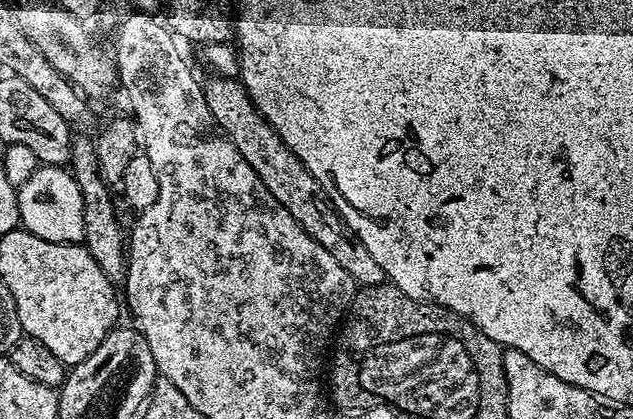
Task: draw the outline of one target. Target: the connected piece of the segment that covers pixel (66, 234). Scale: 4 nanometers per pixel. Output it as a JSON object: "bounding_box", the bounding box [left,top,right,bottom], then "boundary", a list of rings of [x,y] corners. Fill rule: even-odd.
{"bounding_box":[18,164,85,245],"boundary":[[[40,164],[29,183],[18,186],[19,220],[22,228],[28,229],[49,243],[74,245],[82,242],[85,223],[83,222],[83,196],[77,187],[74,176],[66,168],[58,165]]]}

